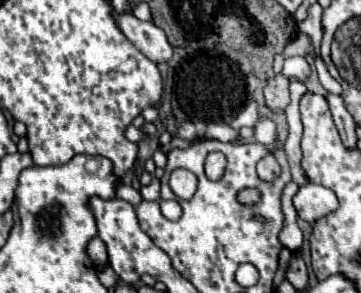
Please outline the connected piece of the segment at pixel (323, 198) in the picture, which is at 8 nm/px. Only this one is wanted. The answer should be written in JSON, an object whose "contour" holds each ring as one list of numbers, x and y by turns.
{"contour":[[308,183,298,189,298,193,294,197,294,207,296,207,300,219,314,223,320,217,338,209,338,199,330,189,326,189,322,185]]}

